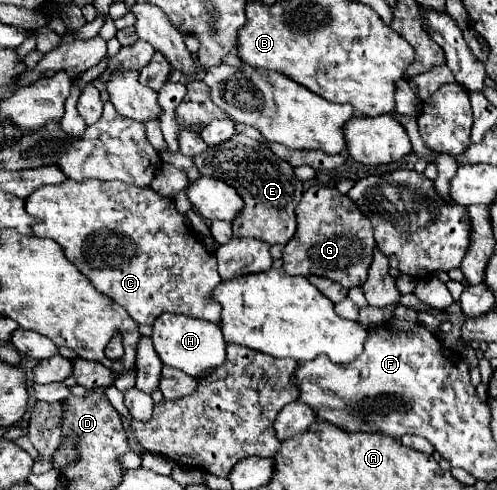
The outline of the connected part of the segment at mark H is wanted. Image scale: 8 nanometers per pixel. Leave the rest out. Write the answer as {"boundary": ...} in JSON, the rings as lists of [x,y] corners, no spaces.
{"boundary":[[[163,313],[161,317],[157,317],[153,323],[151,339],[153,339],[153,345],[155,345],[159,359],[165,365],[181,369],[187,375],[191,375],[193,379],[207,377],[207,373],[211,373],[211,369],[217,369],[219,365],[223,365],[225,355],[227,355],[225,353],[227,343],[223,341],[219,325],[215,325],[211,321],[187,317],[187,315]]]}

